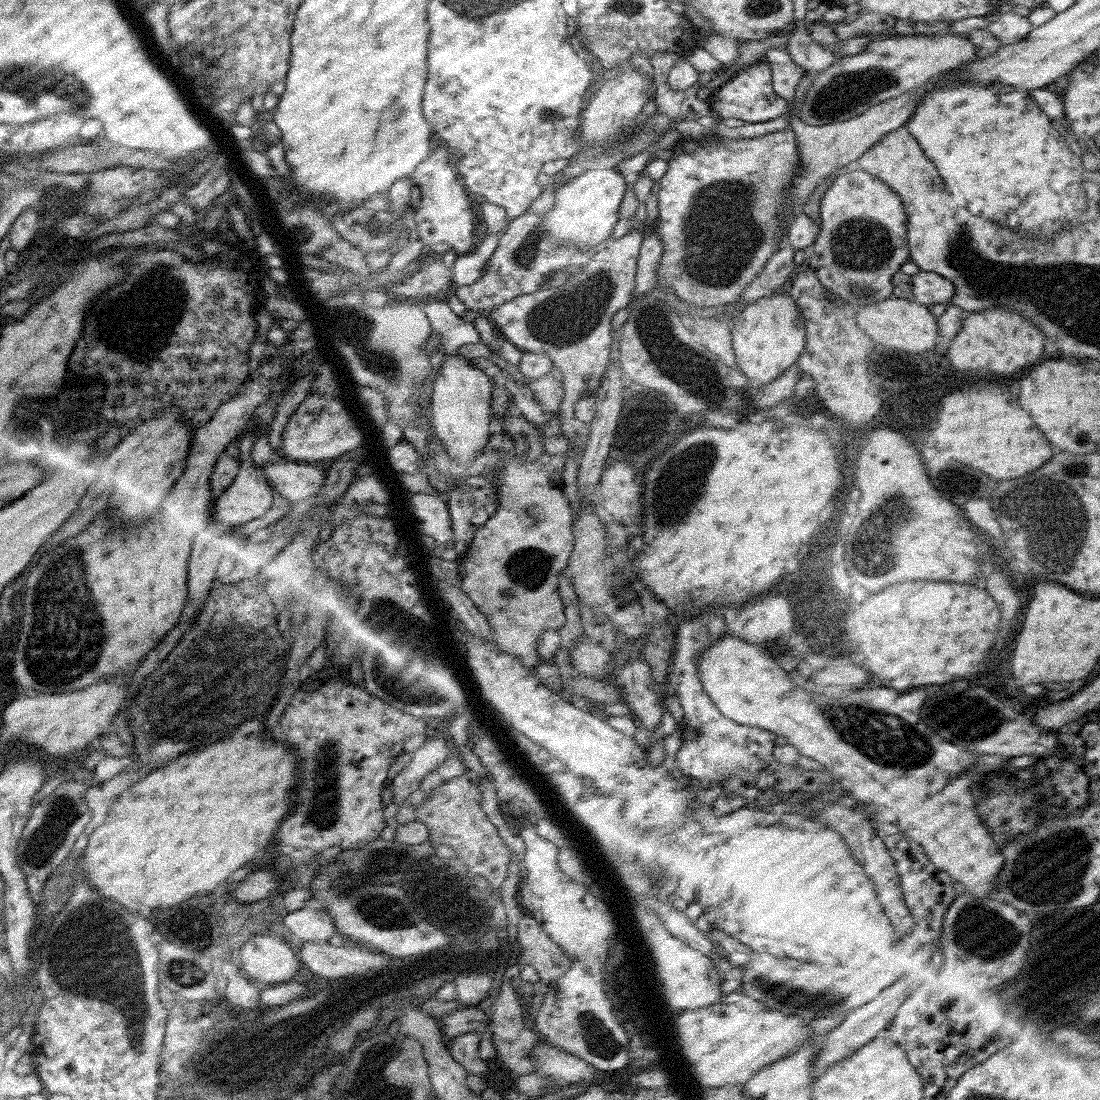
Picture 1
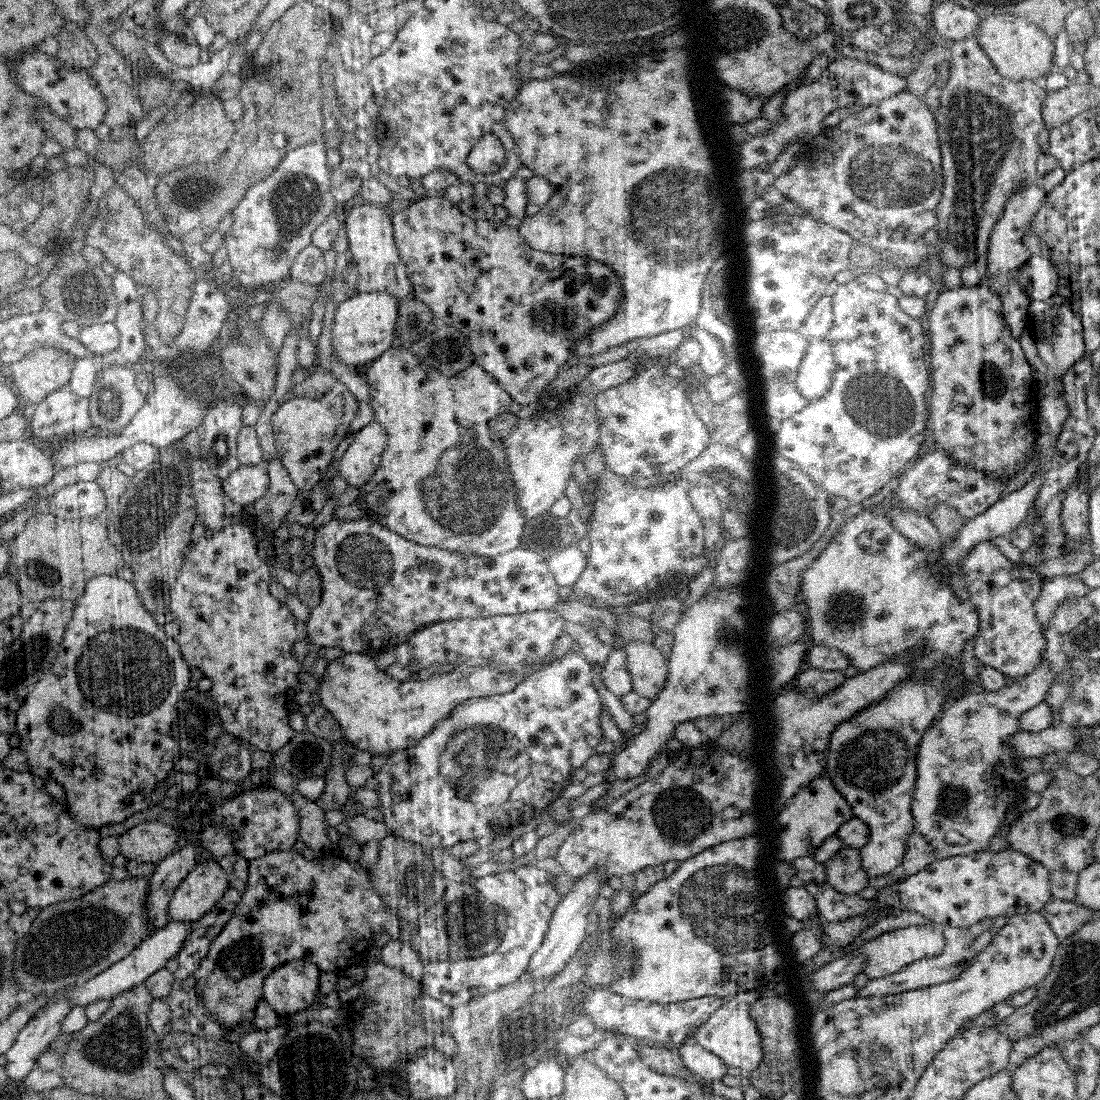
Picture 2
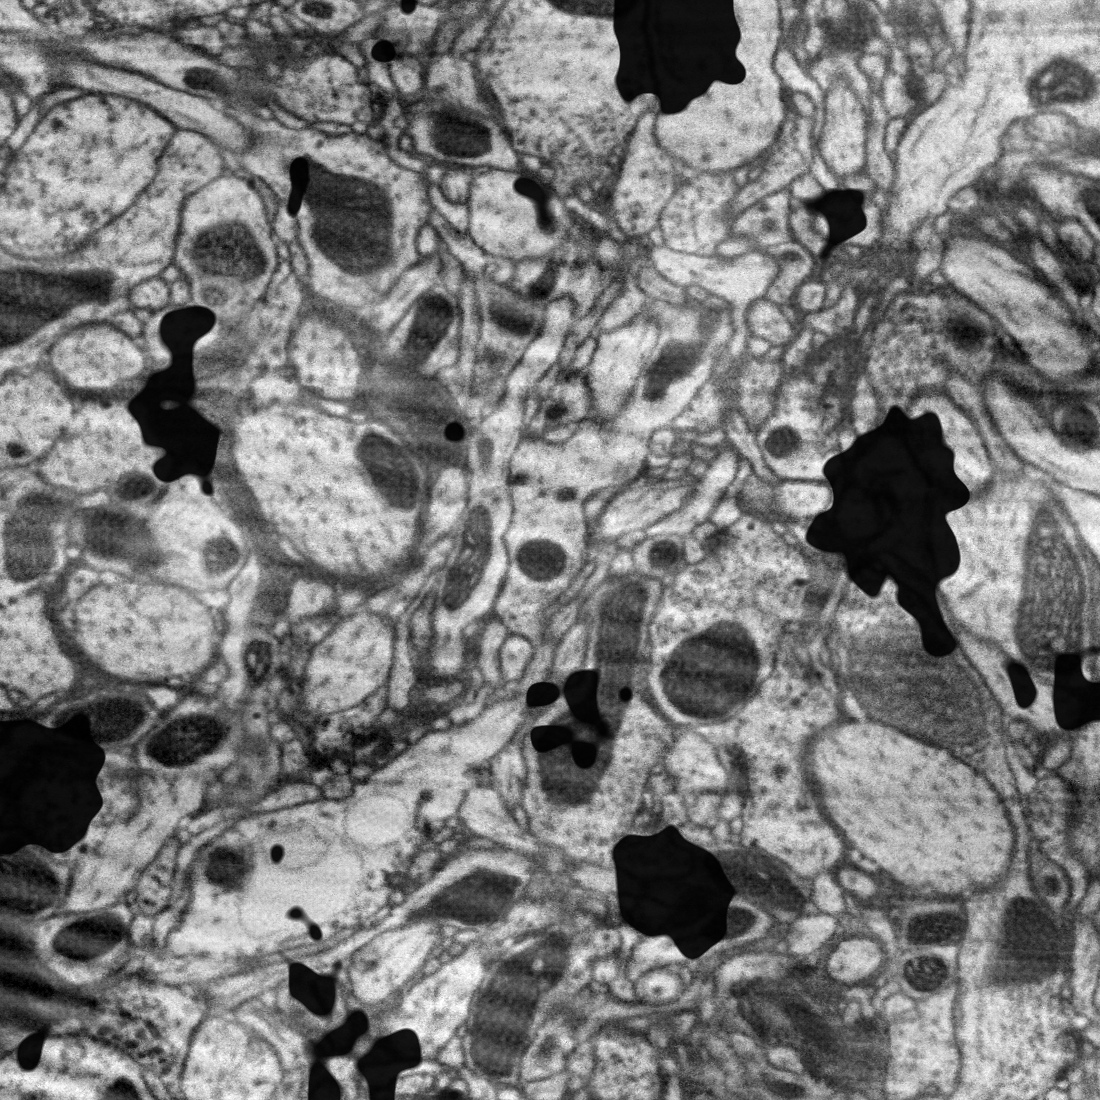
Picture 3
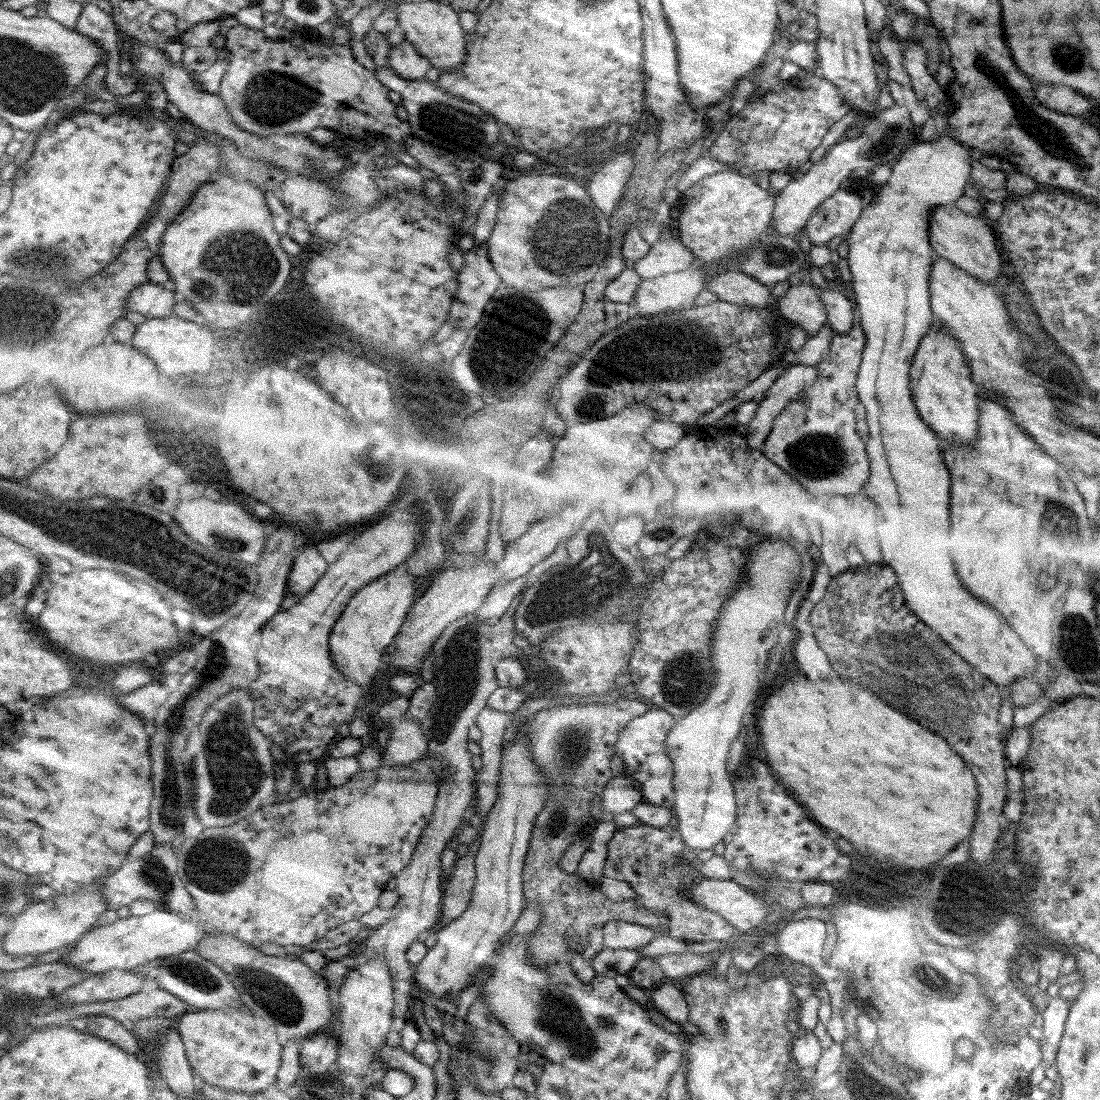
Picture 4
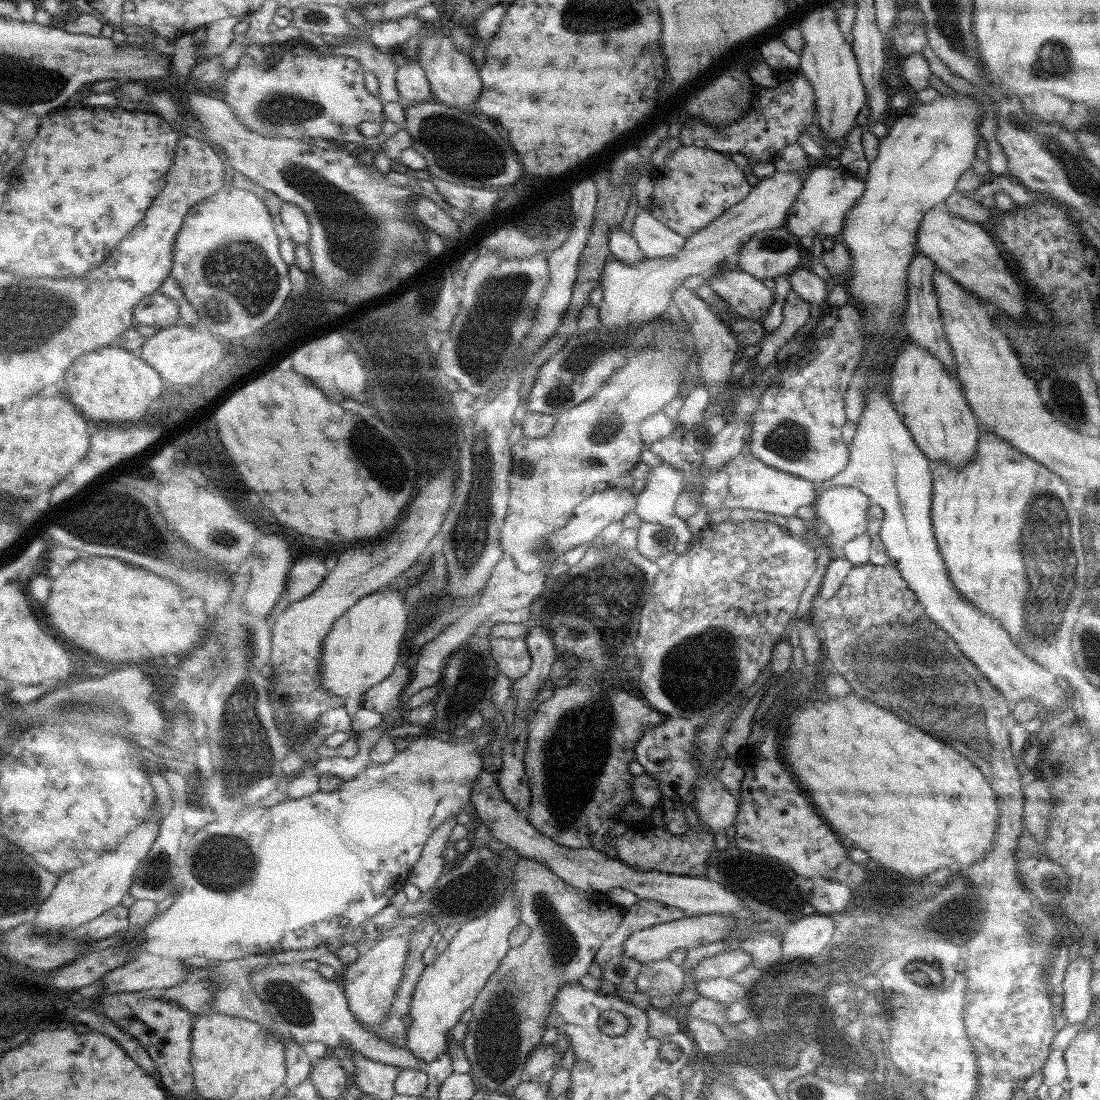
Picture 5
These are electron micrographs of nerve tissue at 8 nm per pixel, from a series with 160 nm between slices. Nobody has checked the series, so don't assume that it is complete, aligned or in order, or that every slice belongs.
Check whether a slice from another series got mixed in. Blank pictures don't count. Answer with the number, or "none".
2

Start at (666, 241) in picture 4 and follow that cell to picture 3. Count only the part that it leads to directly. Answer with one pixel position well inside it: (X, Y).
(739, 281)

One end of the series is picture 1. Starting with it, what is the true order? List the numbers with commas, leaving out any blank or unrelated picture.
1, 3, 5, 4

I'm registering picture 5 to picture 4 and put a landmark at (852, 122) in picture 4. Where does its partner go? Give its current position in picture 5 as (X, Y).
(833, 106)

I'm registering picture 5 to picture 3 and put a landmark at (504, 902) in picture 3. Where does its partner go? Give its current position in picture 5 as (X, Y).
(503, 900)

